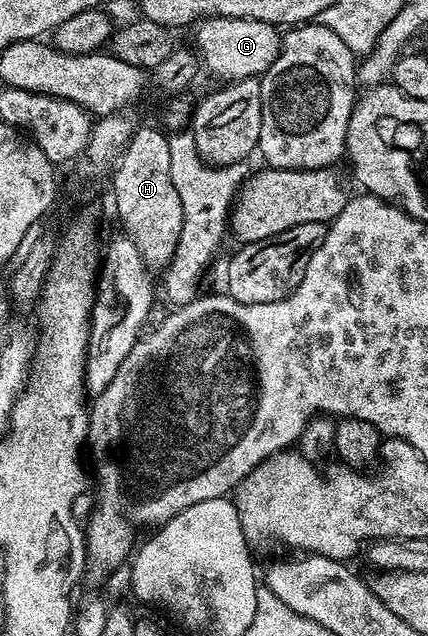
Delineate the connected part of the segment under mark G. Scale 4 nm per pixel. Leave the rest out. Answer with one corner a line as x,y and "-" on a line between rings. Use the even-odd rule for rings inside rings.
213,16
202,19
197,27
199,28
195,46
204,67
225,77
225,80
264,75
281,53
282,33
276,25
265,20

